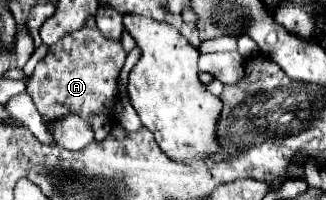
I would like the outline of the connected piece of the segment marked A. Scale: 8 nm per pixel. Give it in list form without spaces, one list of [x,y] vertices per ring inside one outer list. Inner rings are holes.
[[[79,29],[65,39],[53,43],[47,55],[35,65],[33,75],[27,79],[27,95],[33,99],[37,111],[43,117],[47,129],[51,129],[53,121],[65,115],[93,117],[93,115],[109,115],[115,109],[115,101],[119,97],[117,79],[121,67],[125,63],[125,49],[121,41],[113,41],[101,35],[99,29]]]

